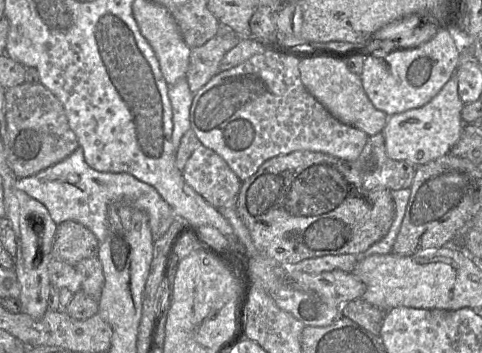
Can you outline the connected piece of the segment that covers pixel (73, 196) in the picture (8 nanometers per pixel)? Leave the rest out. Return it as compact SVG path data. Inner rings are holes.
M80 146L67 158L49 168L35 175L17 179L16 186L41 202L56 224L66 220L79 222L93 232L99 244L106 236L107 211L111 203L127 204L146 212L153 243L168 231L176 218L170 206L154 187L128 173L100 172L92 169L85 162Z

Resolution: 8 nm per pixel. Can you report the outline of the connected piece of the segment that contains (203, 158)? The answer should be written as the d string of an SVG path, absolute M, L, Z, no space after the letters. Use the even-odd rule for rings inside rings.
M199 144L182 171L185 182L214 208L235 199L241 182L228 164L213 150Z

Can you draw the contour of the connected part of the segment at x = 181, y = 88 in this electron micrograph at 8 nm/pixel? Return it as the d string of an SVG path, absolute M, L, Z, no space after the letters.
M186 77L169 86L168 94L172 108L172 143L177 148L181 137L190 129L189 113L193 100Z

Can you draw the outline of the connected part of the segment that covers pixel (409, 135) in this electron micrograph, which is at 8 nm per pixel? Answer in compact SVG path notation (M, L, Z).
M454 73L425 105L388 116L381 131L386 154L391 159L403 160L417 166L449 153L461 136L464 125L461 118L463 105L458 94L458 79Z

